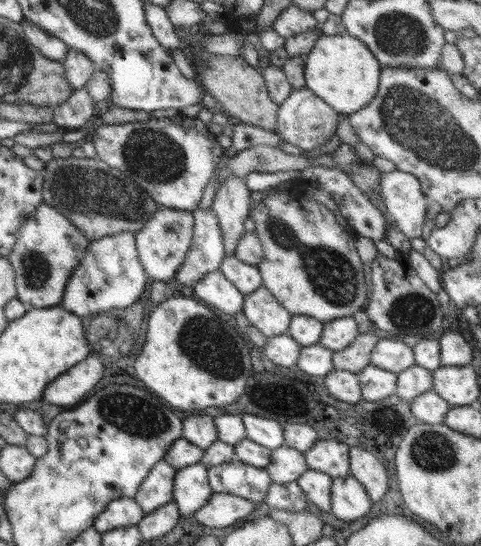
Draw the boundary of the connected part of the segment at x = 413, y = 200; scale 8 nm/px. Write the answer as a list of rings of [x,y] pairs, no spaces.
[[[399,169],[389,173],[382,172],[378,193],[387,207],[387,214],[391,224],[396,225],[409,239],[421,237],[430,200],[421,188],[417,177]]]

